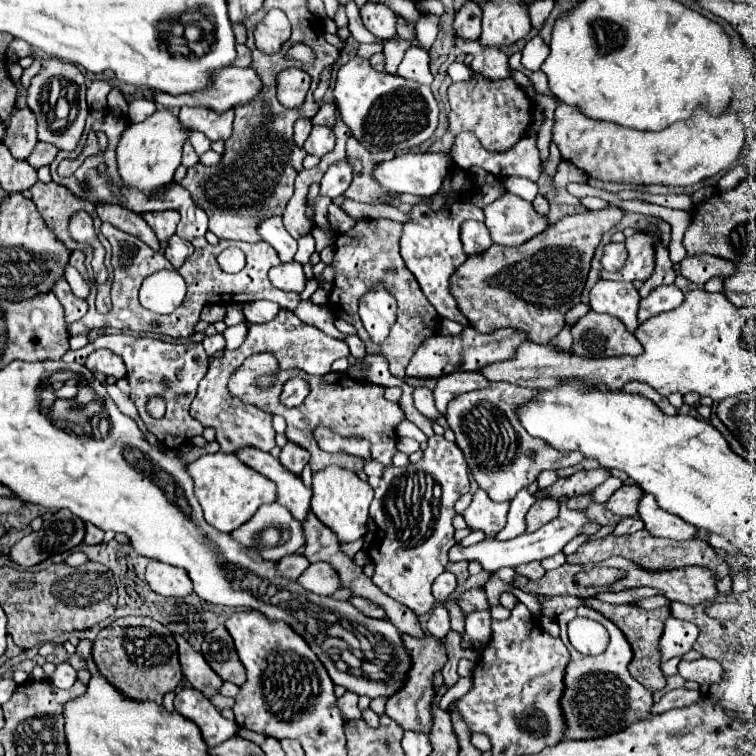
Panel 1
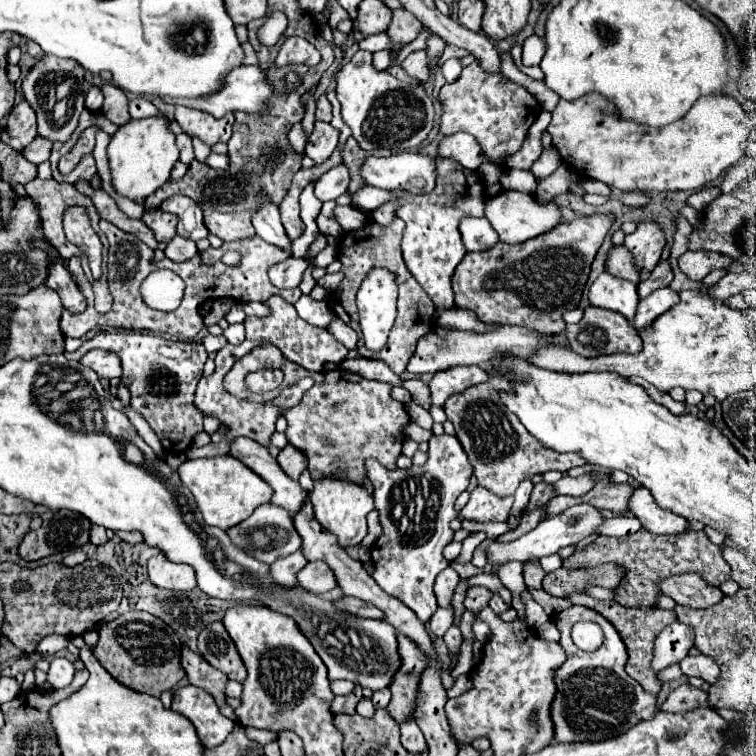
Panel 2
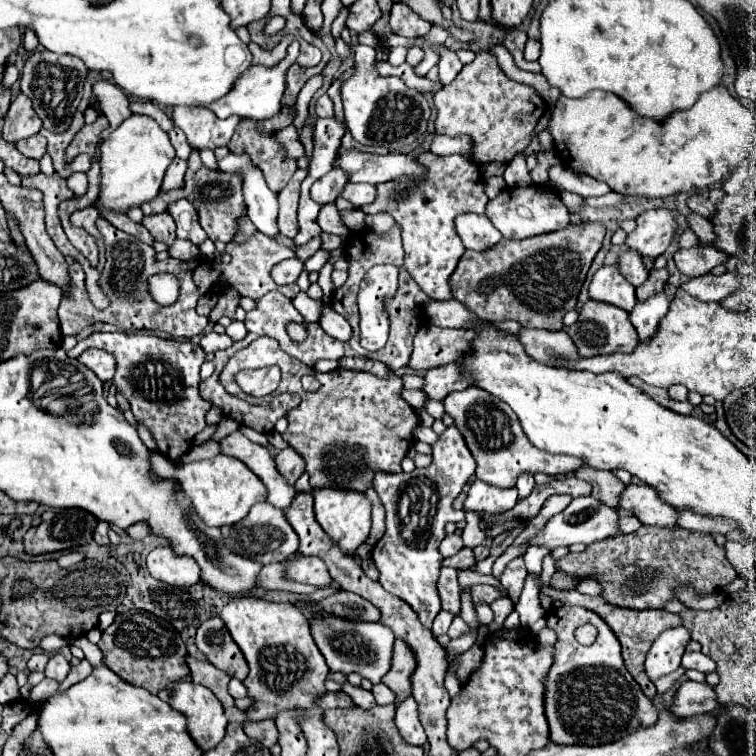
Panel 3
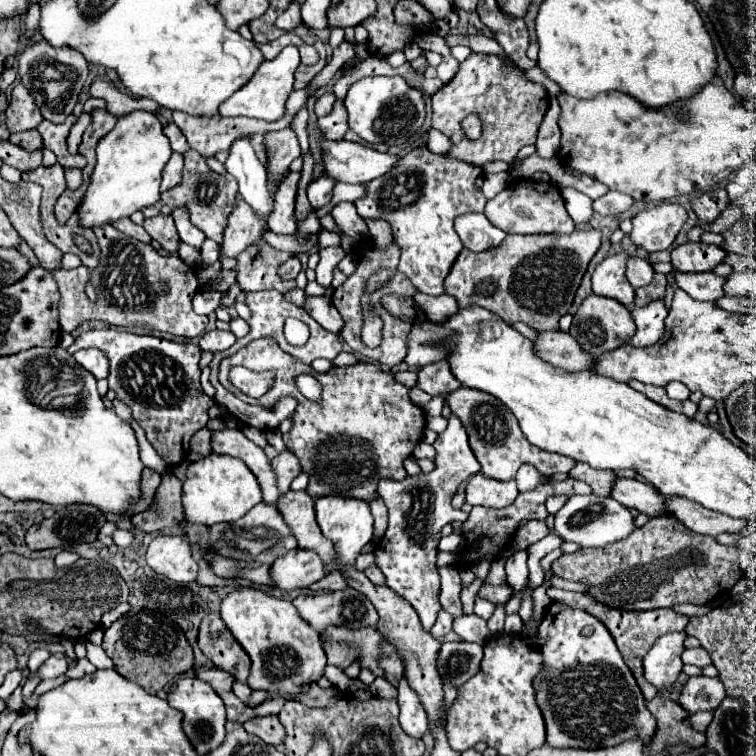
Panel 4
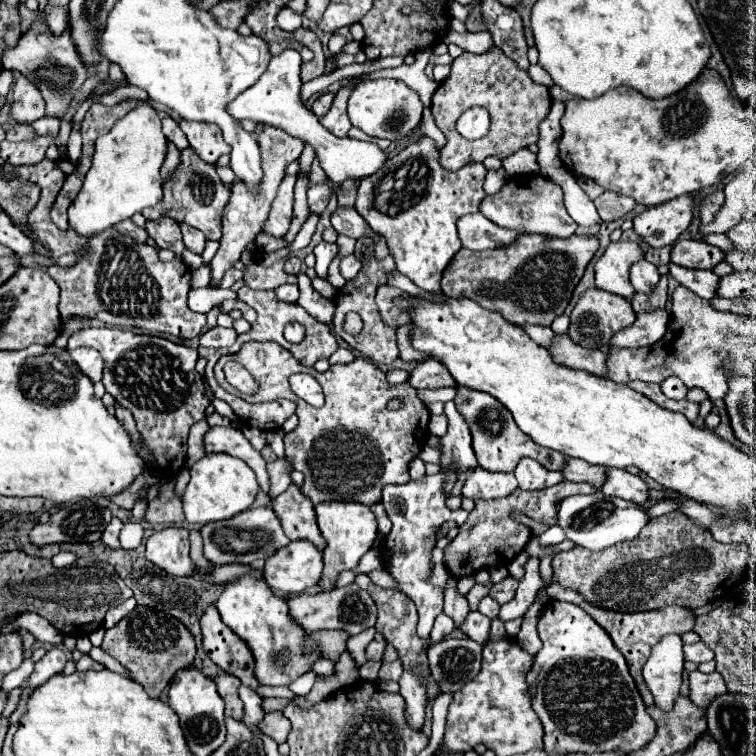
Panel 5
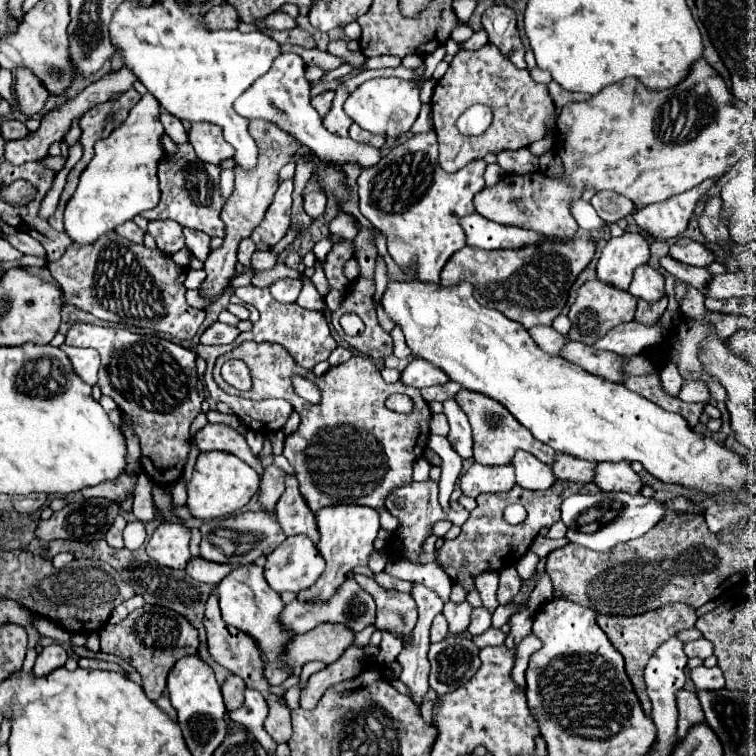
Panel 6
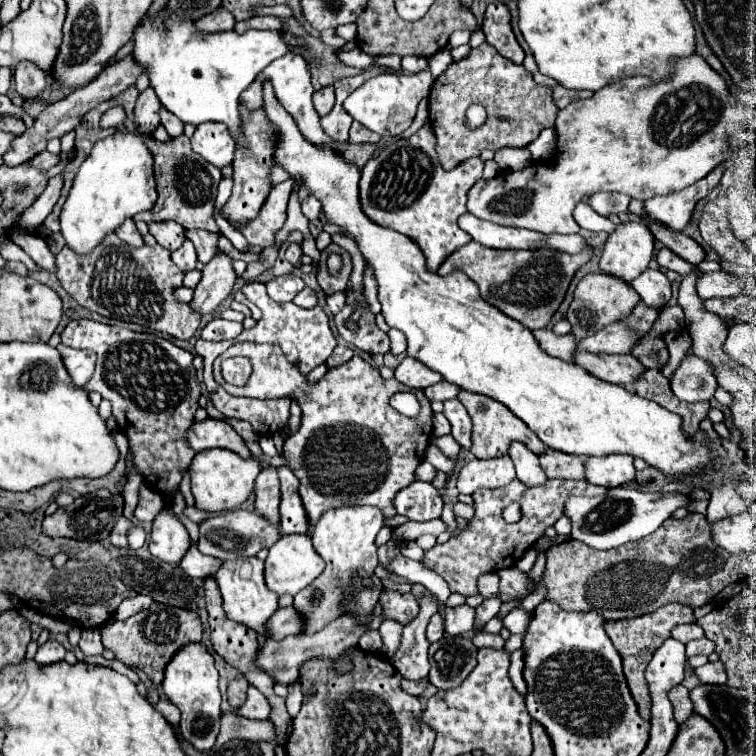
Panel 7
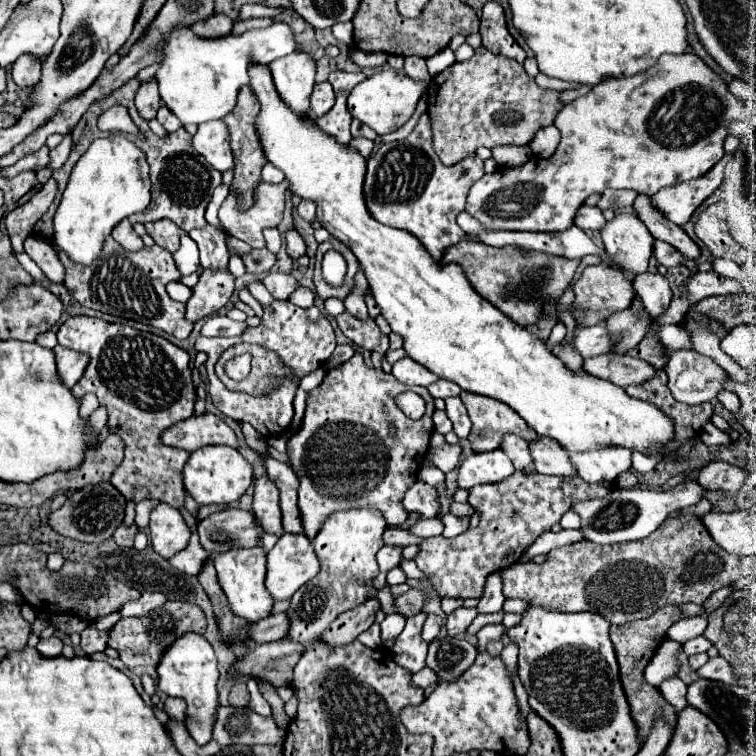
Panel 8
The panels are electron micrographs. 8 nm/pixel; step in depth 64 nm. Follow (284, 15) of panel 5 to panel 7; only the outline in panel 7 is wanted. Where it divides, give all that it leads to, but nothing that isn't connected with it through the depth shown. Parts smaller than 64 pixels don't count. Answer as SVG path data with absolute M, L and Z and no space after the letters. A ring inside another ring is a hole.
M254 16L250 20L242 20L242 22L236 22L236 32L246 32L246 30L282 30L284 28L284 22L282 18L276 18L276 16Z

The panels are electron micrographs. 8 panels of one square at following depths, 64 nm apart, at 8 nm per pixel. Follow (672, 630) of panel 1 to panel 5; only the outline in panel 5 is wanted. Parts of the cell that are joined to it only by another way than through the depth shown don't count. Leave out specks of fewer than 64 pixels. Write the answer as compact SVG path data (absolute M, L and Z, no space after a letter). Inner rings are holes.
M678 634L664 636L650 652L644 664L644 680L654 694L656 706L670 710L682 684L684 656L682 638Z

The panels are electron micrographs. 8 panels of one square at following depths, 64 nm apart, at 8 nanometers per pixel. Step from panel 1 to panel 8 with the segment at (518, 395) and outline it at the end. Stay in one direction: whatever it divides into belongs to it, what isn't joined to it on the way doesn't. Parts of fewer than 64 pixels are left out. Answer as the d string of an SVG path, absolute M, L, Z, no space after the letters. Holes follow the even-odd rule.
M462 392L460 398L472 420L470 446L474 452L498 450L504 434L516 434L526 442L538 440L538 436L534 436L536 432L526 428L526 422L522 422L522 418L510 406L488 396L478 398L472 392Z

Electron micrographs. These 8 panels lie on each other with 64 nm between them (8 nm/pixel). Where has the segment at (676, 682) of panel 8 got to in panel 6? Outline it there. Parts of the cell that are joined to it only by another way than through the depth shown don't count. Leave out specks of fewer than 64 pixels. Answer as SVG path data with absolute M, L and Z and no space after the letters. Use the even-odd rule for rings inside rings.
M685 689L678 690L676 692L676 704L678 711L676 744L678 744L694 724L704 722L704 716L702 716L702 708L694 692Z

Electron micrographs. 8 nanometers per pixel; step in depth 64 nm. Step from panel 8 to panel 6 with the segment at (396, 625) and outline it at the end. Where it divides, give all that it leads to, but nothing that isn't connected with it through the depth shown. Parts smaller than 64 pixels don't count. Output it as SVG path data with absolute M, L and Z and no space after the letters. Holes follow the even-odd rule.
M382 632L382 644L380 644L378 662L384 664L384 666L386 664L392 664L398 658L400 652L402 652L402 642L396 636L392 636L388 632Z

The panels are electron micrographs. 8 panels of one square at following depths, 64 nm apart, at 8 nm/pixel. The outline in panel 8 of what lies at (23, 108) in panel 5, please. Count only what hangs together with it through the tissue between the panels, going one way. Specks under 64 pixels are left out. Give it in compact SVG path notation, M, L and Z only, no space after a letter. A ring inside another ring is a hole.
M20 56L18 62L12 64L12 78L20 88L32 88L32 84L38 84L42 72L42 62L34 56Z

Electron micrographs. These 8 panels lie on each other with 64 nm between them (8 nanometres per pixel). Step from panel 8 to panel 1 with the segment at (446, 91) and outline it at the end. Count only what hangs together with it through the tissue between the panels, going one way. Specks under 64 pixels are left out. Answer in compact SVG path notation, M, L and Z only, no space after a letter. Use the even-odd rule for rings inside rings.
M478 74L472 82L458 82L452 84L448 90L450 100L450 132L458 134L462 130L470 130L478 136L482 146L490 152L504 152L512 148L532 124L532 110L534 102L524 94L524 90L512 80L486 80Z

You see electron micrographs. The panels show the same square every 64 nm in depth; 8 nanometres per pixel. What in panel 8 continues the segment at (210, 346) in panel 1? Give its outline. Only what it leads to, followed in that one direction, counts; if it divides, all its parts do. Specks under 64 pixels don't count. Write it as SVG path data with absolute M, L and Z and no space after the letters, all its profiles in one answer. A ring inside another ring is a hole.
M212 316L202 326L202 336L240 336L246 330L246 322L234 322L228 316Z

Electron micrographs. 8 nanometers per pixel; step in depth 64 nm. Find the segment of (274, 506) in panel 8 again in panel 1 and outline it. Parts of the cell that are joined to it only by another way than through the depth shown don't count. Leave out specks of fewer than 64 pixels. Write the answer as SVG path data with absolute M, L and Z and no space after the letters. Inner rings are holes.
M288 442L280 452L280 462L294 474L302 474L308 460L310 460L310 454L294 442Z

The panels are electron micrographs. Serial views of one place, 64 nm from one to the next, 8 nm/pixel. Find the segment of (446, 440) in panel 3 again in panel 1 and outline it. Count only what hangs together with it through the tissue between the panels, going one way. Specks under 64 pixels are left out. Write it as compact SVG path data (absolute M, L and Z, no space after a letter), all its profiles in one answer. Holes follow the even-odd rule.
M432 436L428 440L428 446L424 450L424 456L416 464L406 464L402 468L386 468L374 460L368 460L364 466L364 472L368 476L368 484L374 488L374 500L370 506L370 516L378 526L378 534L372 542L372 550L368 550L370 558L376 562L376 570L372 576L372 582L390 598L398 600L400 604L408 606L414 614L424 614L432 610L434 596L430 592L430 586L438 574L444 572L444 566L448 564L448 548L456 544L454 540L454 502L468 492L468 466L464 460L464 454L454 442L448 442L444 436Z

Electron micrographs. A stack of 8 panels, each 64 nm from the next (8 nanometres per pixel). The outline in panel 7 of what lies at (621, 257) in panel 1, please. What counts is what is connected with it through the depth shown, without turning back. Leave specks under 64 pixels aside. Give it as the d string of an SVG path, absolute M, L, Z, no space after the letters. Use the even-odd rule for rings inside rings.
M652 268L642 272L636 280L632 280L630 286L640 294L646 306L656 306L656 308L666 306L672 296L668 278L660 270L652 270Z

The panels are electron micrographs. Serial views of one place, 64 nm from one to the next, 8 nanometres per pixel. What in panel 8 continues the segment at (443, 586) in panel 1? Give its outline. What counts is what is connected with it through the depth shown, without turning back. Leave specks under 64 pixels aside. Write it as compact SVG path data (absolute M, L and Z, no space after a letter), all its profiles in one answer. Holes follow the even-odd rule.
M458 608L454 610L450 616L448 616L448 622L446 622L446 630L448 630L448 636L458 636L458 634L464 634L466 628L472 624L472 620L476 618L476 608Z

